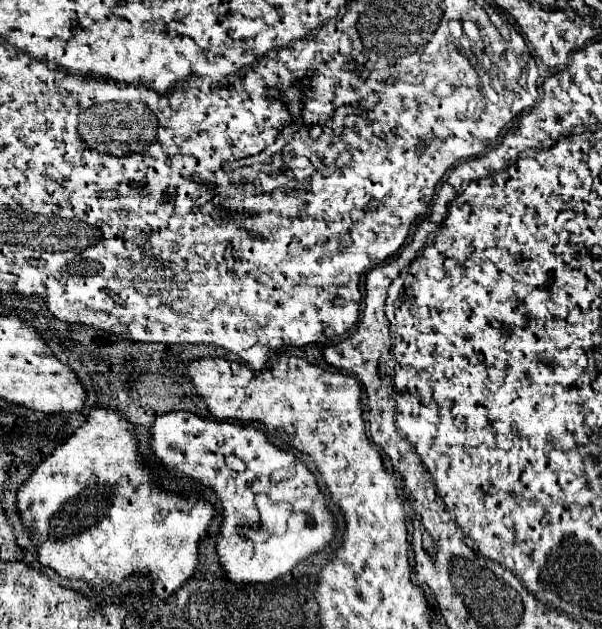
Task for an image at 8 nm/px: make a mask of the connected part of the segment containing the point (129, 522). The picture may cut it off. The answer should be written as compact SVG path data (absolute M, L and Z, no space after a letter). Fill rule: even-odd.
M93 409L87 421L17 489L17 511L23 525L31 529L37 561L65 579L83 579L97 591L119 587L133 573L147 575L151 577L151 599L167 601L195 571L199 539L207 535L215 509L195 497L183 499L161 491L153 481L155 477L137 451L135 427L111 409Z

